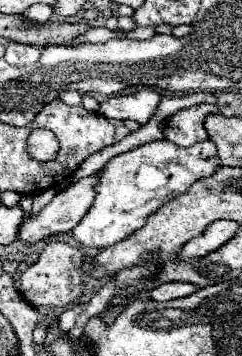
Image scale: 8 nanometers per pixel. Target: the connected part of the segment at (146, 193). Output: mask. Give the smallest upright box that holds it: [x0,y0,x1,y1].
[70,140,220,248]

